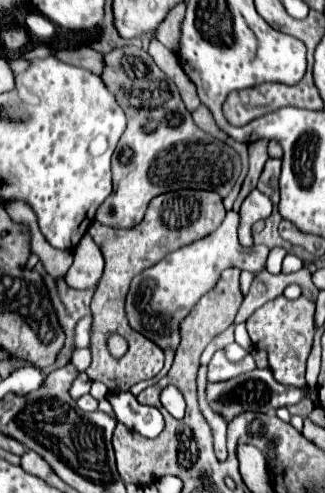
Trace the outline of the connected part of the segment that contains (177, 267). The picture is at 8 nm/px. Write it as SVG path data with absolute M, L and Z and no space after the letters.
M228 213L224 223L214 233L198 239L196 243L186 245L184 249L170 253L166 257L166 261L160 261L154 267L148 267L146 271L142 271L140 275L134 277L134 281L130 285L130 295L126 297L128 321L132 321L132 325L138 333L142 333L150 341L154 341L166 353L164 369L150 381L136 383L130 389L134 396L137 396L146 387L158 383L170 371L176 347L180 345L180 323L190 315L190 311L200 301L200 297L210 293L216 287L222 271L228 267L238 267L238 269L262 273L266 255L268 255L266 245L242 247L238 243L238 213Z

